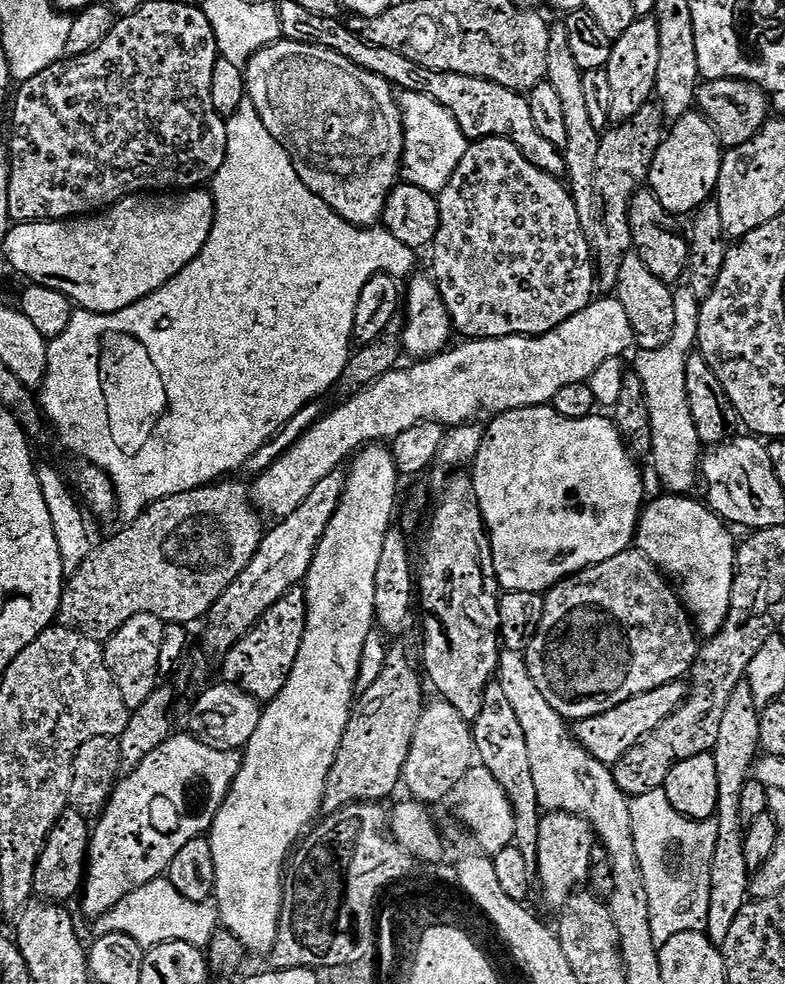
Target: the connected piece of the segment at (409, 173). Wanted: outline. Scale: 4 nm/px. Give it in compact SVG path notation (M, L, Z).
M401 91L398 103L404 123L403 179L422 190L438 194L444 189L446 182L450 182L470 141L458 126L454 114L450 114L446 106L434 102L434 98L421 92Z

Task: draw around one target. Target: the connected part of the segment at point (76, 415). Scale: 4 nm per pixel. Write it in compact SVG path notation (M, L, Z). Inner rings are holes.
M246 102L238 109L232 116L227 117L228 126L228 145L226 146L226 158L222 162L222 170L218 170L218 174L210 182L210 191L214 202L216 203L216 217L214 218L214 226L210 230L210 238L206 238L206 246L202 246L202 250L194 258L194 262L190 262L184 269L178 273L170 282L166 282L166 286L162 286L154 294L150 294L146 298L142 298L137 304L126 306L117 312L86 312L83 310L73 311L70 318L70 326L66 326L66 330L58 337L58 339L51 341L48 345L48 372L44 376L44 383L38 389L38 403L46 417L47 423L56 427L56 432L60 435L60 440L73 452L76 456L81 456L81 461L89 464L96 464L104 471L107 476L112 480L112 485L116 487L116 499L118 501L118 512L122 517L125 516L125 521L131 522L150 507L154 502L158 502L162 498L170 498L174 494L182 494L189 492L195 488L202 488L205 484L211 484L219 481L227 472L232 472L243 469L246 461L254 454L254 450L258 450L258 446L262 446L268 441L275 438L276 435L282 431L283 427L303 407L307 406L312 401L319 401L323 392L332 392L336 384L340 380L342 370L346 370L346 362L348 357L354 351L354 341L352 338L352 331L354 330L354 310L358 306L358 294L362 294L362 286L366 286L366 282L370 282L372 276L379 276L387 274L397 278L408 278L413 275L414 269L412 267L416 264L417 253L415 249L410 246L402 246L395 242L387 242L388 244L344 244L348 240L348 236L344 232L352 232L354 225L346 222L339 216L339 214L329 206L326 202L322 202L322 198L318 198L318 194L314 194L306 186L306 182L302 182L302 178L298 178L298 170L294 166L292 156L283 146L274 138L274 134L270 134L270 130L266 130L266 126L262 122L262 118L258 118L258 110L254 110L254 106L250 102ZM280 232L308 232L304 236L305 244L280 244ZM96 416L104 416L104 428L108 431L108 436L112 439L112 444L120 452L96 452Z

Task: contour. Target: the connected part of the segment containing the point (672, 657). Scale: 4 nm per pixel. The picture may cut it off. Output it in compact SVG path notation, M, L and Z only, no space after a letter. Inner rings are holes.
M629 550L618 554L614 558L606 558L606 562L598 562L589 568L583 568L575 572L573 576L560 580L553 588L548 589L544 596L544 609L542 610L542 622L526 650L526 659L530 678L534 678L534 686L538 686L542 698L558 710L558 714L569 722L594 718L598 714L606 714L606 710L614 710L614 706L622 706L626 698L634 698L646 690L658 690L658 686L666 686L671 680L684 680L691 673L693 664L696 663L698 651L698 633L693 627L693 621L687 609L681 603L681 597L677 589L666 579L666 576L652 564L650 558L639 550Z

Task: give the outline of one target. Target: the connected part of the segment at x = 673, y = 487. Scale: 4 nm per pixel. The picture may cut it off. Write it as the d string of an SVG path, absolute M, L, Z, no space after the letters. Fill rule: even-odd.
M680 286L672 293L676 307L676 329L666 347L660 349L660 385L649 391L650 418L652 419L651 463L656 463L656 472L672 494L688 494L698 484L698 473L702 468L702 445L698 430L694 430L694 418L690 414L686 394L686 362L697 347L696 327L700 321L701 297L694 294L690 286Z

